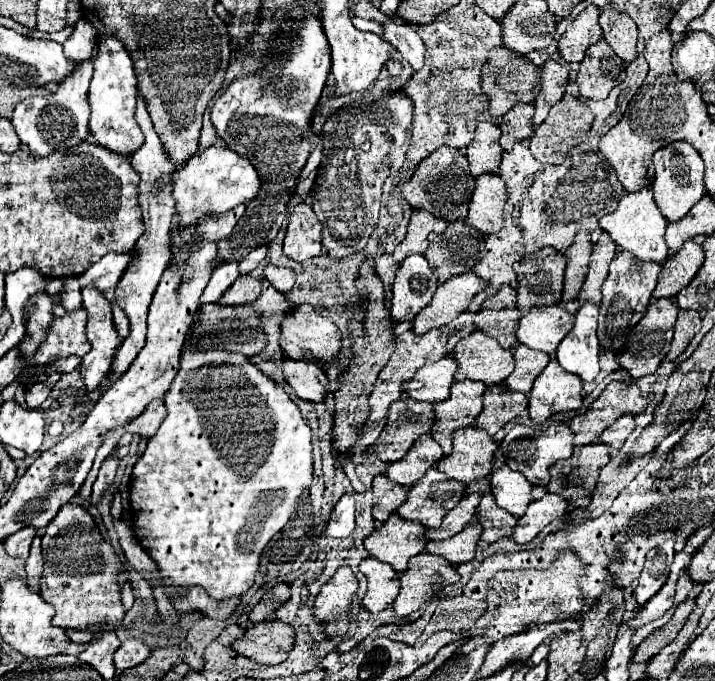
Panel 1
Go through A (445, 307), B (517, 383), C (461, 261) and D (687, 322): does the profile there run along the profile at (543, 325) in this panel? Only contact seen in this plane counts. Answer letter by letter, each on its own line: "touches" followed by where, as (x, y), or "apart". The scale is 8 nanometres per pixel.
A: apart
B: touches (535, 349)
C: apart
D: apart

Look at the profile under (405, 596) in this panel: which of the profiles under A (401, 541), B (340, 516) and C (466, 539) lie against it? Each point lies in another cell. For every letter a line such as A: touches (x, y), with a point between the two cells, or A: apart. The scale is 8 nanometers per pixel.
A: touches (409, 560)
B: apart
C: touches (441, 557)

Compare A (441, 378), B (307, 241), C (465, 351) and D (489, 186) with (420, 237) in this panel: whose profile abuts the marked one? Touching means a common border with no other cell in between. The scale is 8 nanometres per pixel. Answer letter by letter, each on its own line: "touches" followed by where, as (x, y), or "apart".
A: apart
B: apart
C: apart
D: apart

